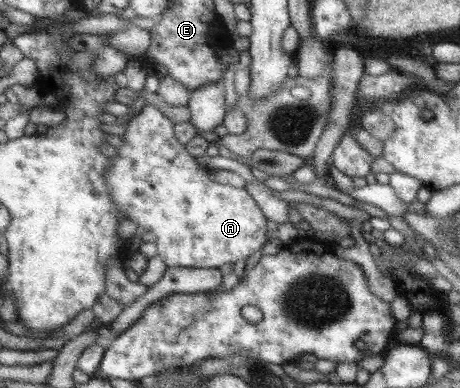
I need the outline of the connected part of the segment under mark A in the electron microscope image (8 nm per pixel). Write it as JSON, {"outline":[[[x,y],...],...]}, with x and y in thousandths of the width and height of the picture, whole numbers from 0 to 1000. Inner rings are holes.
{"outline":[[[315,265],[300,294],[289,302],[274,322],[270,345],[261,353],[261,376],[252,381],[252,397],[235,412],[235,423],[226,428],[226,472],[235,482],[235,503],[239,503],[239,518],[248,523],[248,534],[265,549],[263,564],[283,564],[291,570],[291,580],[302,585],[309,595],[322,595],[330,601],[339,619],[335,621],[341,642],[341,657],[352,662],[357,683],[365,691],[372,688],[411,688],[411,691],[474,691],[485,678],[509,678],[517,668],[535,668],[541,657],[548,657],[552,647],[570,637],[576,621],[583,616],[583,598],[578,585],[578,559],[570,549],[570,541],[557,528],[557,521],[543,500],[528,485],[513,485],[487,472],[472,472],[457,464],[448,436],[437,433],[422,418],[420,399],[413,399],[402,381],[402,371],[396,371],[383,361],[376,340],[376,320],[348,289],[335,271]]]}

